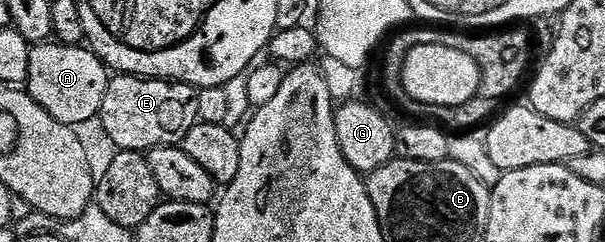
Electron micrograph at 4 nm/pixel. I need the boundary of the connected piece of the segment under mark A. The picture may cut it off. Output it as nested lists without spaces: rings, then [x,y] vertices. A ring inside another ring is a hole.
[[[47,41],[31,46],[24,87],[44,110],[56,117],[56,121],[78,129],[81,123],[99,118],[110,80],[106,64],[89,46]]]

